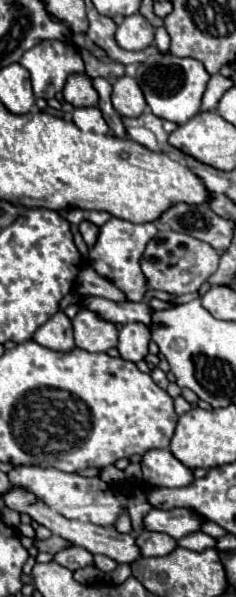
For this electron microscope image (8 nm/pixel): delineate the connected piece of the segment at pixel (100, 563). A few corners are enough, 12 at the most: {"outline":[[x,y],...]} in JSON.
{"outline":[[103,554],[93,556],[95,568],[111,572],[117,566],[115,560]]}

